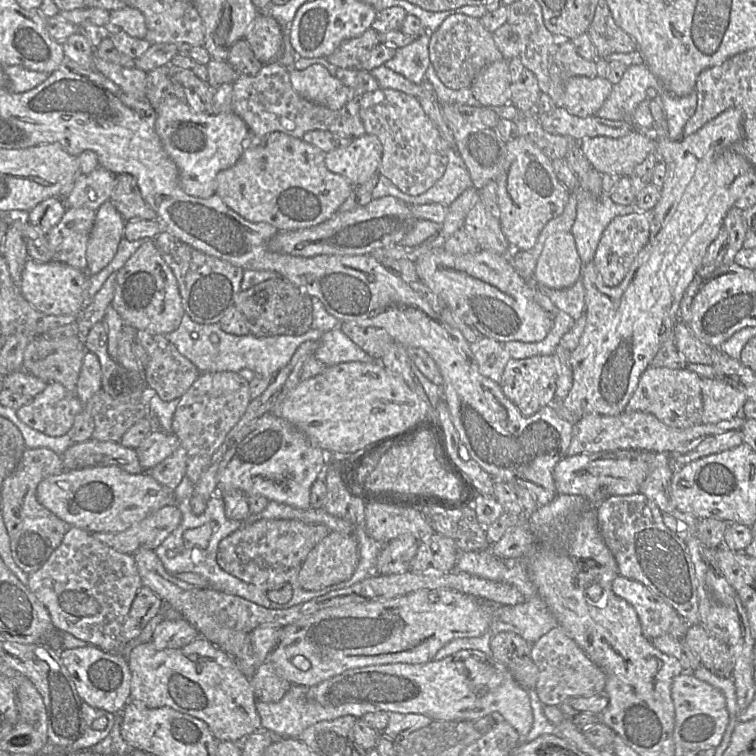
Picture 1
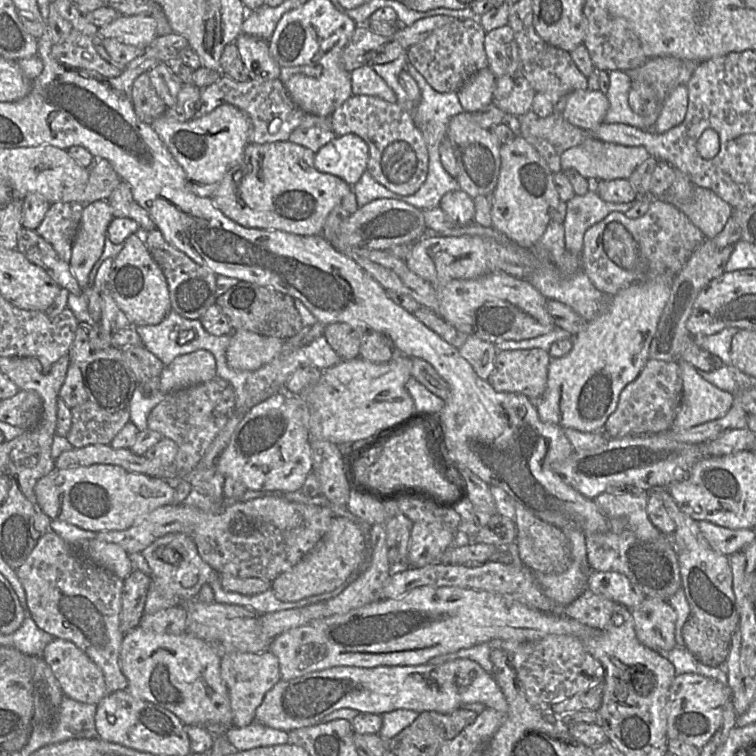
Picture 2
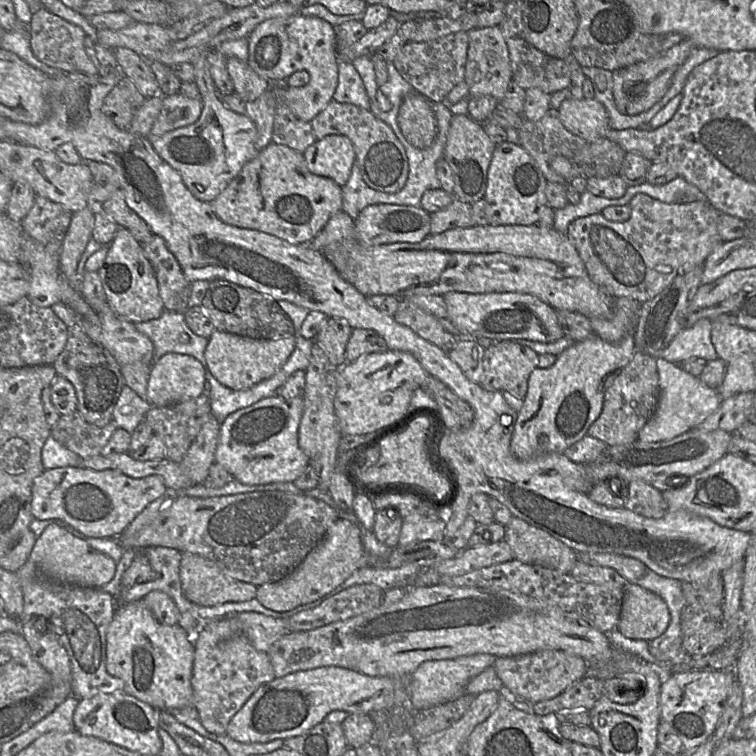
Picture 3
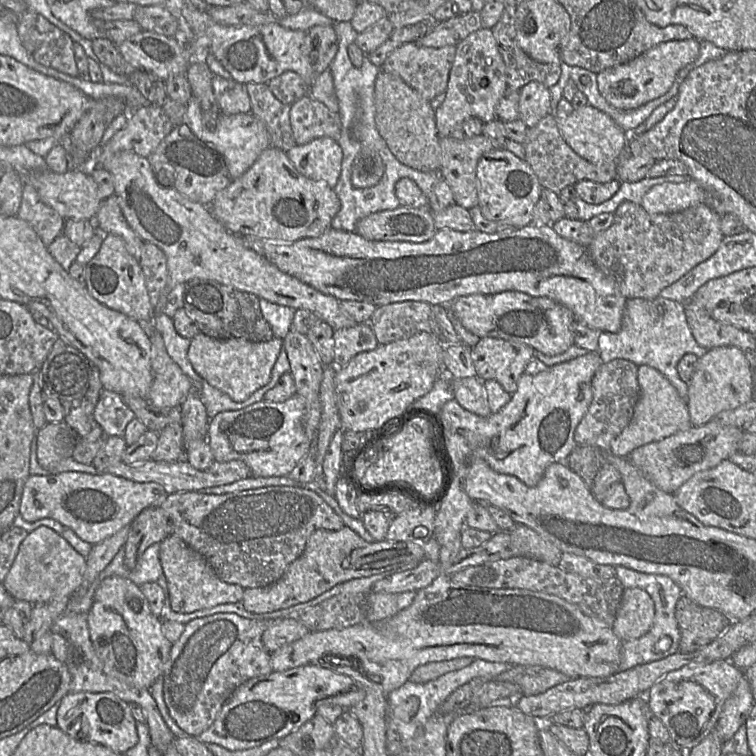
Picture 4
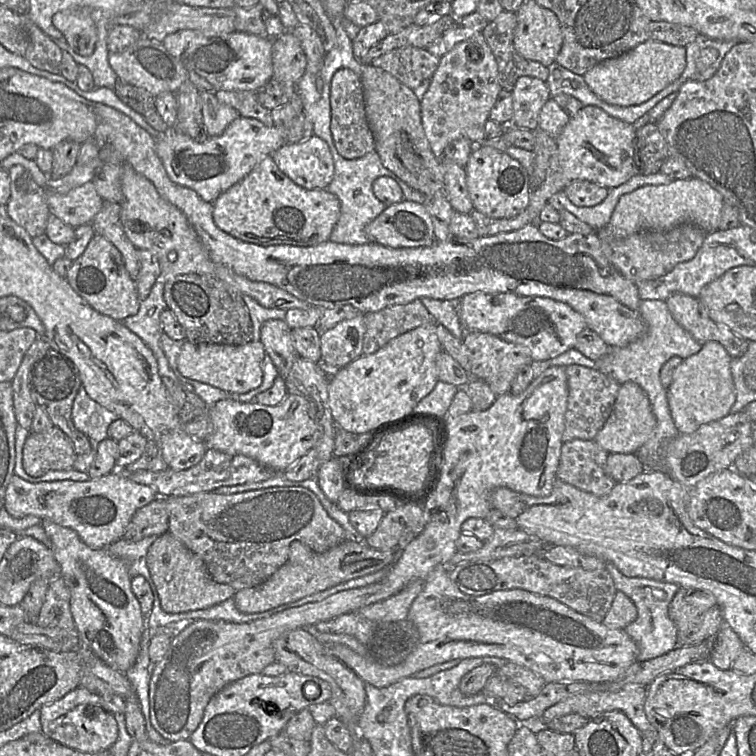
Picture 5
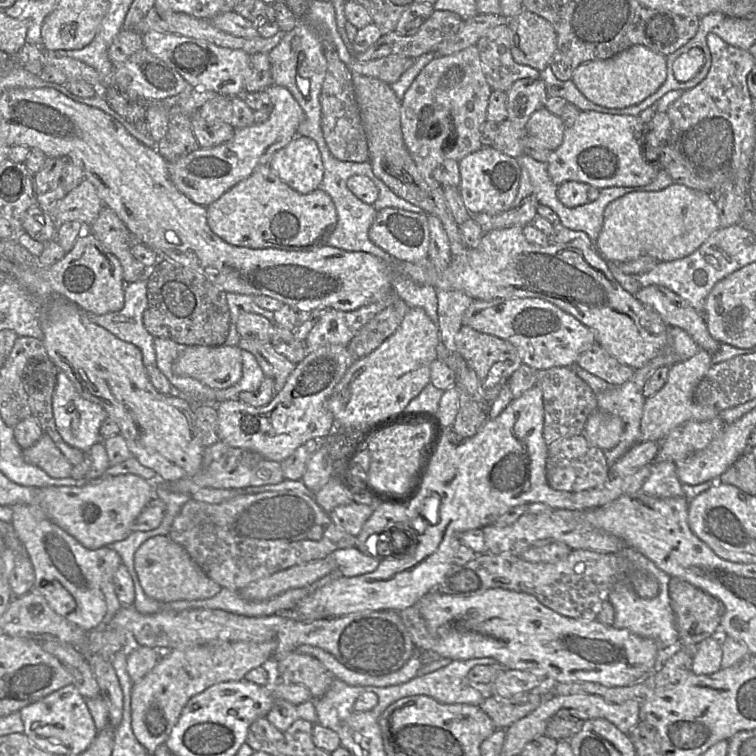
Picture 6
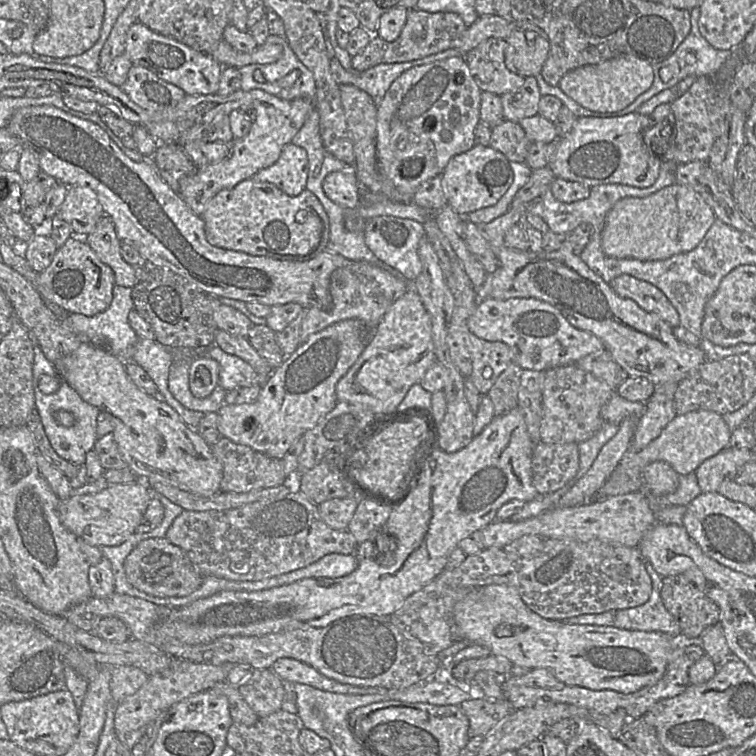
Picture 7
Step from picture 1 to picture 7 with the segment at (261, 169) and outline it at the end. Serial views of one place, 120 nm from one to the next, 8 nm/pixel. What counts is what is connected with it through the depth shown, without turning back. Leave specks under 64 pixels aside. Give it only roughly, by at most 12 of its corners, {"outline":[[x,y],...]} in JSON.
{"outline":[[254,177],[202,218],[211,245],[285,261],[326,250],[328,215],[305,189]]}

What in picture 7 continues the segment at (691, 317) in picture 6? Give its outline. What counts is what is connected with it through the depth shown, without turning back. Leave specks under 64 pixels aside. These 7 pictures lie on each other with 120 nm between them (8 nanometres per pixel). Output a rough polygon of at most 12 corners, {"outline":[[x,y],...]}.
{"outline":[[625,274],[609,284],[671,327],[677,310],[653,284]]}

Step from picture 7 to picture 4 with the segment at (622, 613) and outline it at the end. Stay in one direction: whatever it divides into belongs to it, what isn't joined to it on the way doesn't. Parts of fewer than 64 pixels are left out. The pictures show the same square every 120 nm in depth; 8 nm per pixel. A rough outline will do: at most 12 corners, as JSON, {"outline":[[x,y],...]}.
{"outline":[[614,566],[625,589],[655,603],[651,629],[622,645],[617,672],[679,651],[681,587],[669,577]]}

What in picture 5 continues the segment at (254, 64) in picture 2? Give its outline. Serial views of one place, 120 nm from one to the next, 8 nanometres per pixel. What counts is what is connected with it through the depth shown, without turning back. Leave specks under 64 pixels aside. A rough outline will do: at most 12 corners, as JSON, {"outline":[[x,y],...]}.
{"outline":[[201,91],[208,137],[219,136],[240,117],[219,102],[214,91]]}

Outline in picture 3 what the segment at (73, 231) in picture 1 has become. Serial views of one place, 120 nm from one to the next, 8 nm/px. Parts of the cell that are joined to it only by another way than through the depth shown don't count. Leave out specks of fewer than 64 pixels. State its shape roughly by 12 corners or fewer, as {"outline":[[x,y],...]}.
{"outline":[[36,195],[21,224],[59,258],[73,214]]}

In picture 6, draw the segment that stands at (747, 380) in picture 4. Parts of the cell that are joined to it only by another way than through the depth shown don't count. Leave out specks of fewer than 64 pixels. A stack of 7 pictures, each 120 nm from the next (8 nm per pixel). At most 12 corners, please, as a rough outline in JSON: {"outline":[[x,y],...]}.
{"outline":[[701,348],[671,365],[645,401],[639,441],[661,441],[688,421],[718,417],[693,400],[712,365]]}

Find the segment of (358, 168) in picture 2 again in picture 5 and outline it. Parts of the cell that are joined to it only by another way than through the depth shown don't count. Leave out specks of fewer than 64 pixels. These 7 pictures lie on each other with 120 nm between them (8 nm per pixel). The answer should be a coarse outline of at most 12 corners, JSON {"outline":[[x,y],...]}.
{"outline":[[315,135],[273,155],[297,185],[327,189],[334,161]]}

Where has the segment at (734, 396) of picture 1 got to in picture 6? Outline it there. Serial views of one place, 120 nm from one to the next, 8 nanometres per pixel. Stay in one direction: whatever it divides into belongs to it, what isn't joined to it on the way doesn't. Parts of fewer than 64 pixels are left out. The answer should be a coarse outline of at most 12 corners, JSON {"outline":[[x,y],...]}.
{"outline":[[596,409],[583,435],[594,446],[614,448],[624,432],[619,416]]}

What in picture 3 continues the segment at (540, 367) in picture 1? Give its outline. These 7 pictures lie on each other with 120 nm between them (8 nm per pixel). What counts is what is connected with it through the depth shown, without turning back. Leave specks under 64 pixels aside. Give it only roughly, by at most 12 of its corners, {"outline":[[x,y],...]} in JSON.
{"outline":[[514,340],[492,341],[480,384],[527,393],[538,353]]}

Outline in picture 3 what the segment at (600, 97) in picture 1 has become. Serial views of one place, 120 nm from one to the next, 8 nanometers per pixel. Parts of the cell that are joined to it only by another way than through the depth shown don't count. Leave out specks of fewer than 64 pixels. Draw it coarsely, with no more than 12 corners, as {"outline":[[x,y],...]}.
{"outline":[[569,96],[558,111],[565,128],[588,141],[610,128],[594,98]]}

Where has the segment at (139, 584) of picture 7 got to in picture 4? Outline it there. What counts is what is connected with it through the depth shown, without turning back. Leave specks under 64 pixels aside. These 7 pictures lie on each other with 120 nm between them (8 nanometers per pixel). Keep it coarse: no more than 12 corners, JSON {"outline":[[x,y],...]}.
{"outline":[[181,538],[160,542],[170,607],[192,613],[240,602]]}

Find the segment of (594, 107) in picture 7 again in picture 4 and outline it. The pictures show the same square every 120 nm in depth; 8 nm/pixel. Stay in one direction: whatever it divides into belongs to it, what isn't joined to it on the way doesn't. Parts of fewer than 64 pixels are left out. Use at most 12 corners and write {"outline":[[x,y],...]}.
{"outline":[[696,38],[663,42],[597,73],[612,107],[665,94],[698,57]]}

